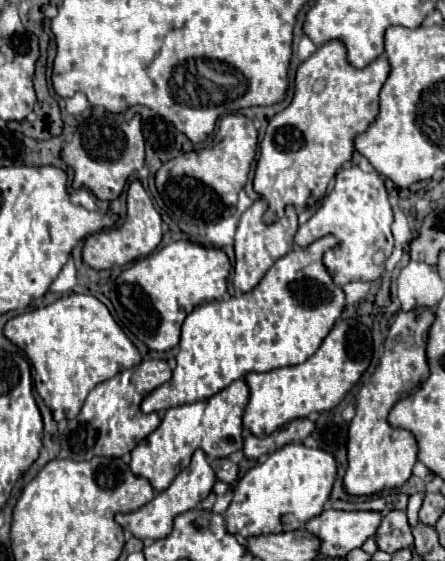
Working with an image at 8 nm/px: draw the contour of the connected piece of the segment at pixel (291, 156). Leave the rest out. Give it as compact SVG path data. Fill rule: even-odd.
M328 41L298 67L294 99L284 111L270 119L266 135L260 143L260 157L254 173L254 189L268 201L268 211L264 213L264 221L268 225L284 215L286 205L308 207L324 197L330 179L352 159L354 139L374 123L380 111L378 93L388 75L390 63L386 57L378 57L364 69L354 69L346 59L346 47L340 41Z

